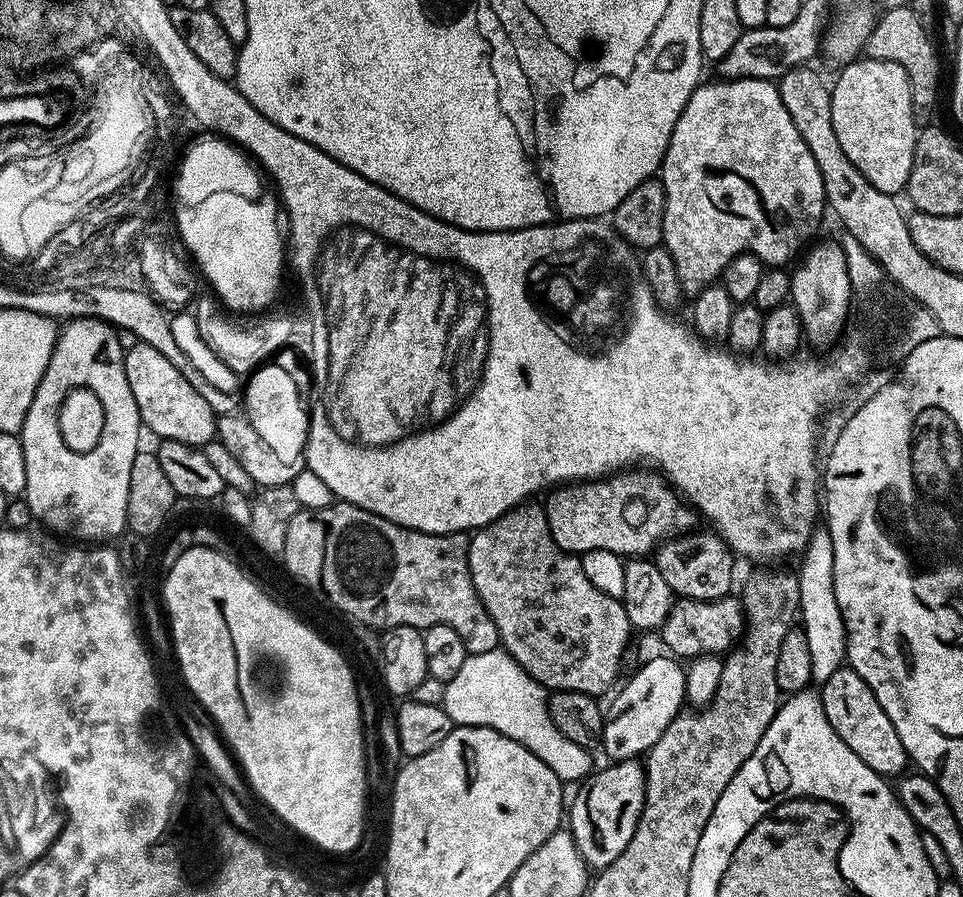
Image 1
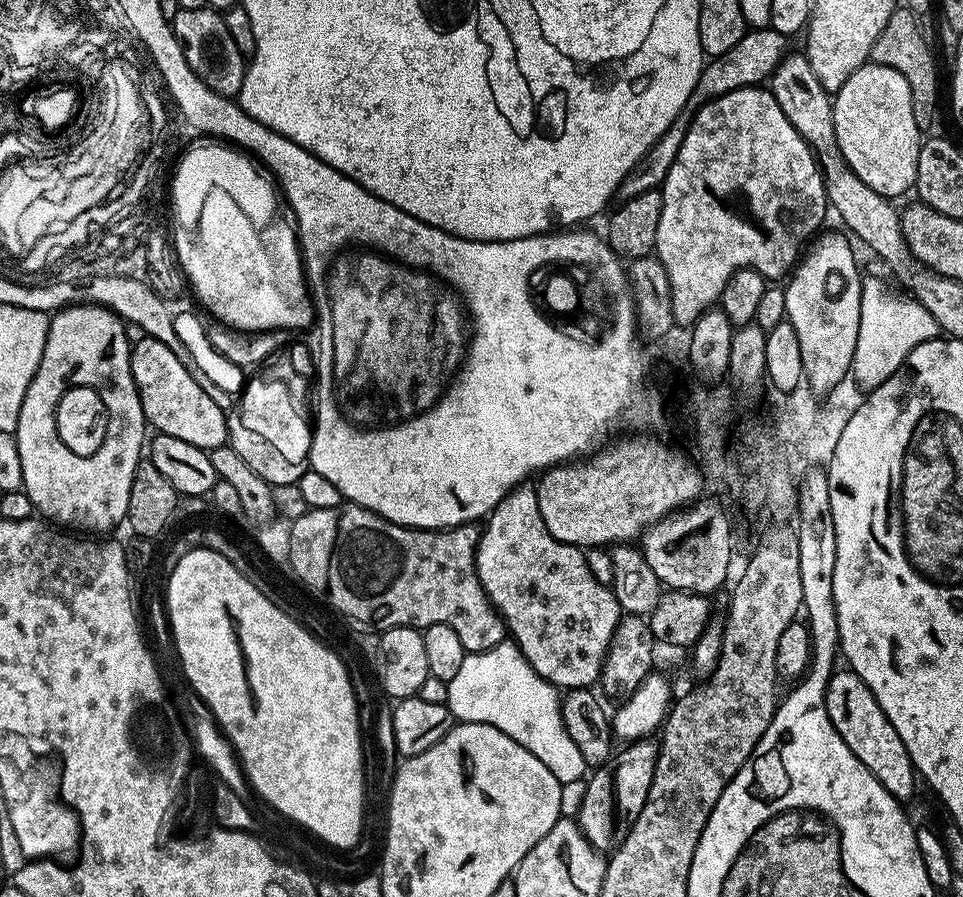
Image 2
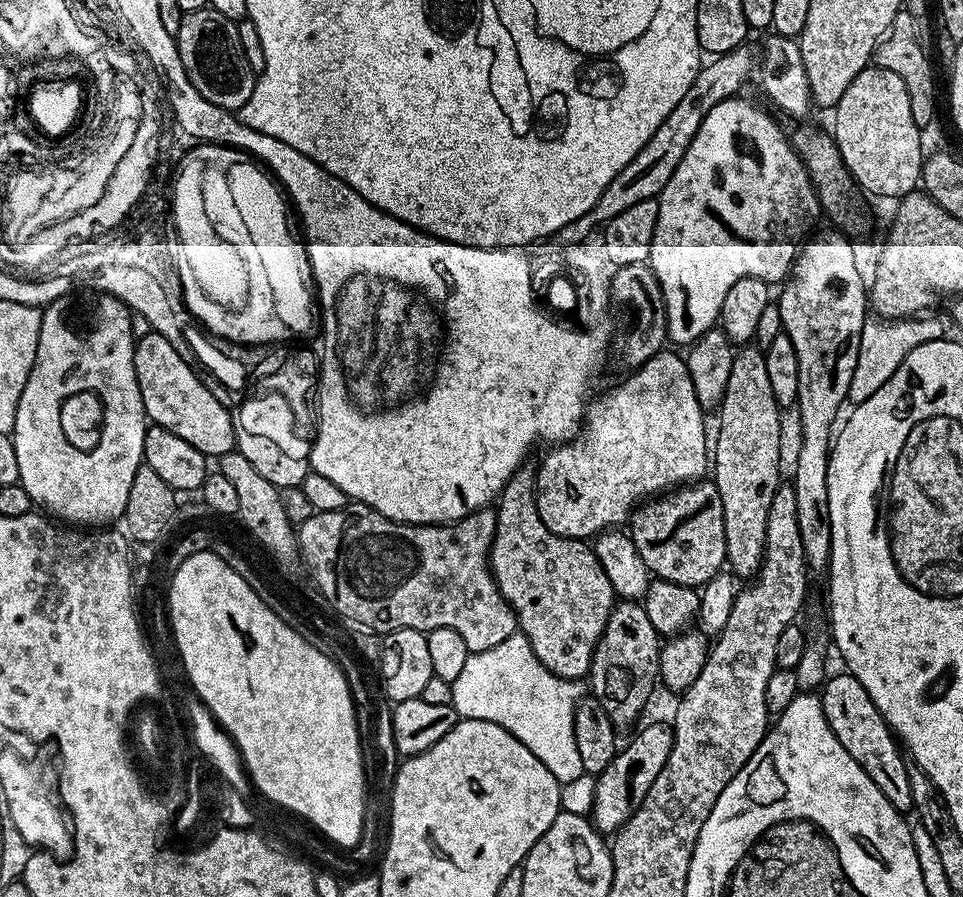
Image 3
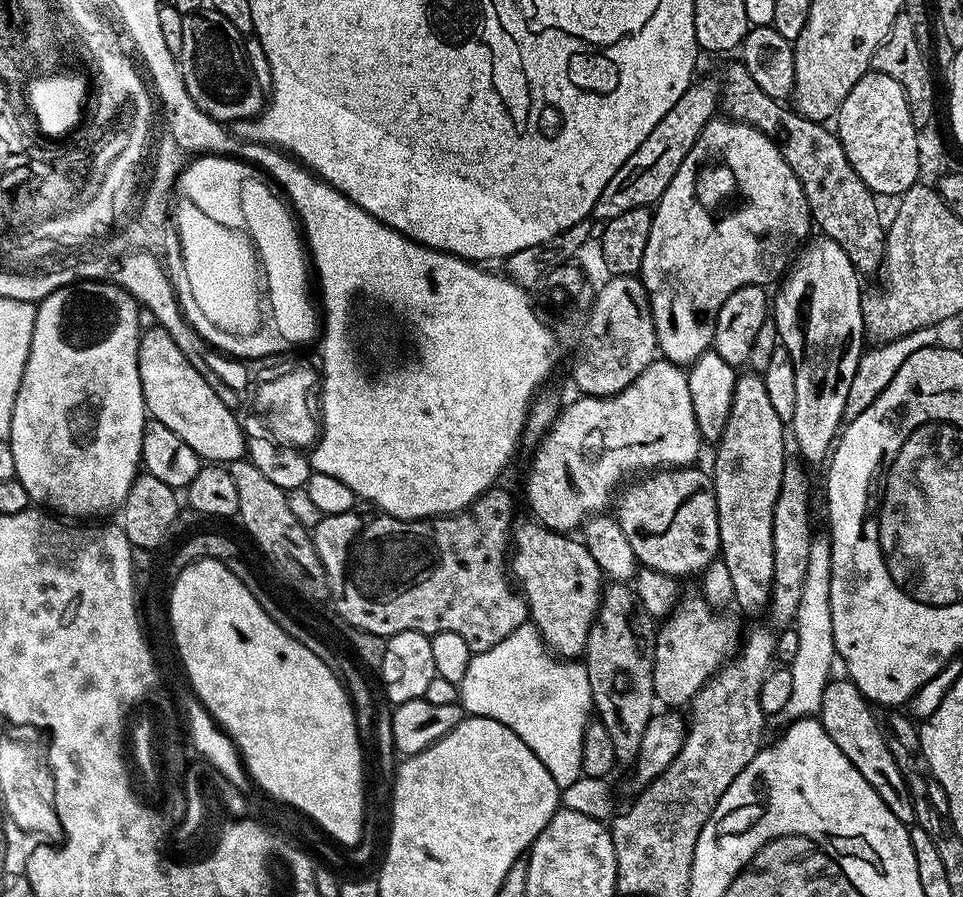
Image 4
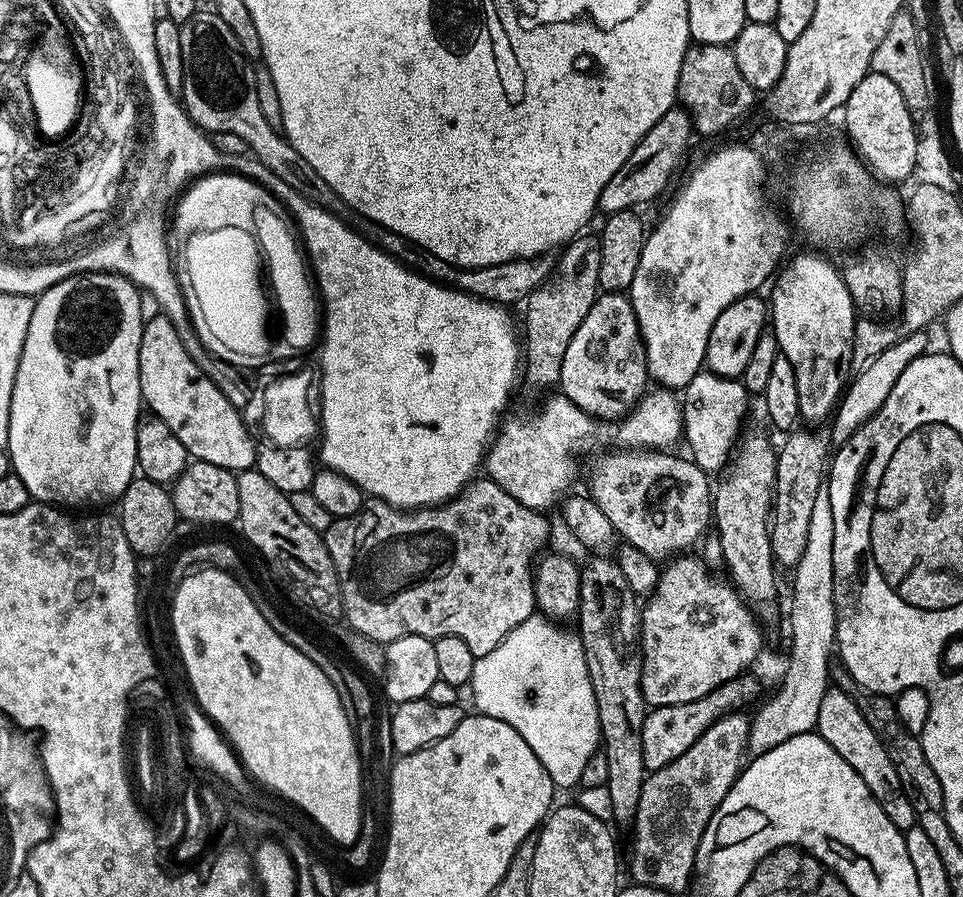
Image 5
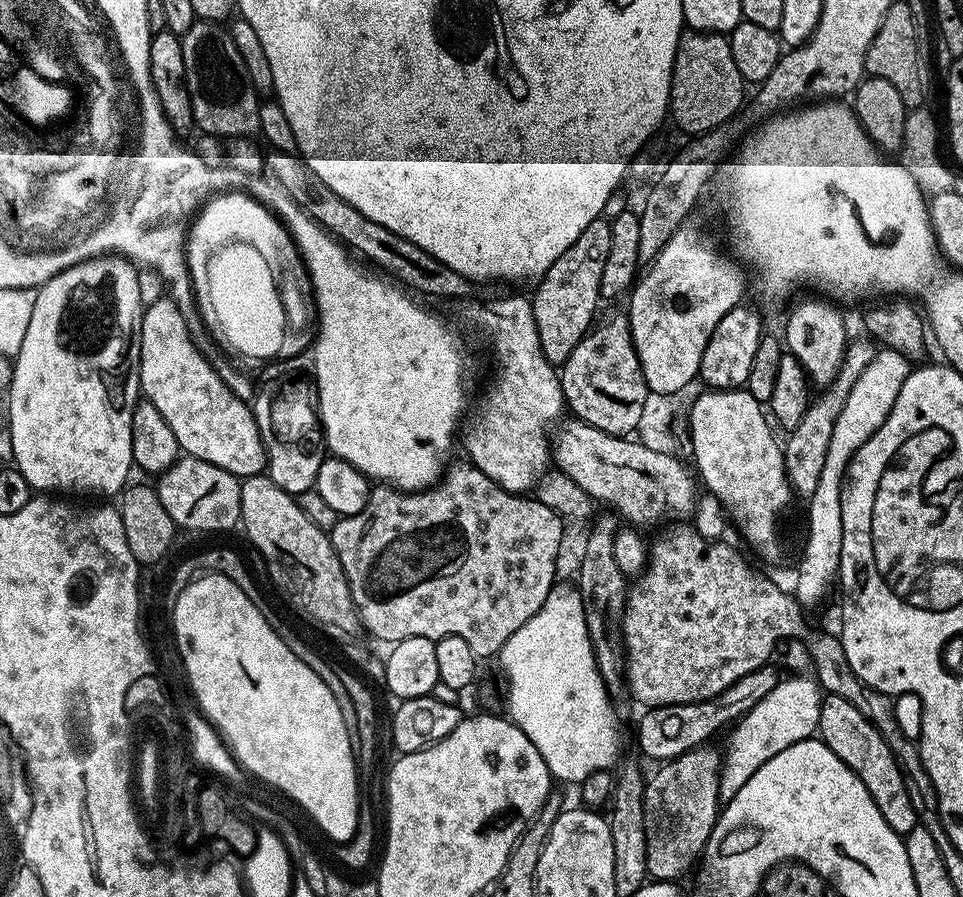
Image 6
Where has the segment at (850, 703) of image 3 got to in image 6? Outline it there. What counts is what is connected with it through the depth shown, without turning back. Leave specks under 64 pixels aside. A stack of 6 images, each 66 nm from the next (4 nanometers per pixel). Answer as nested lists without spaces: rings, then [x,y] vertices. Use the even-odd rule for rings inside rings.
[[[825,695],[821,699],[818,736],[826,746],[830,746],[830,750],[834,750],[834,754],[838,754],[838,758],[842,758],[842,762],[846,762],[846,766],[850,766],[850,770],[854,770],[862,786],[870,790],[870,798],[874,798],[874,806],[882,810],[882,818],[886,818],[890,830],[906,834],[918,827],[916,811],[914,806],[910,806],[910,794],[902,782],[890,746],[886,746],[879,730],[870,726],[870,722],[866,722],[866,718],[846,702],[846,698]]]

